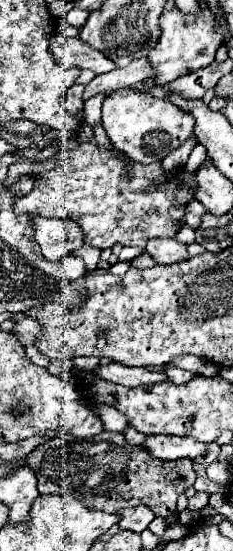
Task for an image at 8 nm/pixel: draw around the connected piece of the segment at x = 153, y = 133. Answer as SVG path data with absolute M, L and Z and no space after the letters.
M125 88L111 92L103 102L103 128L111 144L125 152L133 162L151 164L163 160L191 136L193 126L195 120L189 112L183 112L169 100L155 98L147 92Z

